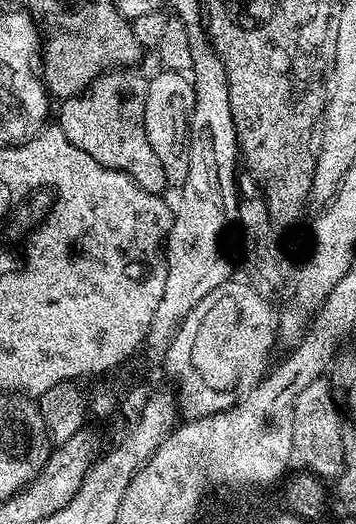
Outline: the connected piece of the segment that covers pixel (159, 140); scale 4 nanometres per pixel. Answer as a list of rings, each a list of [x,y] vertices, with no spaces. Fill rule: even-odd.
[[[166,70],[159,72],[157,77],[149,80],[143,122],[147,130],[147,142],[151,142],[151,150],[155,150],[163,166],[166,185],[181,186],[187,182],[189,122],[196,94],[188,75]]]

